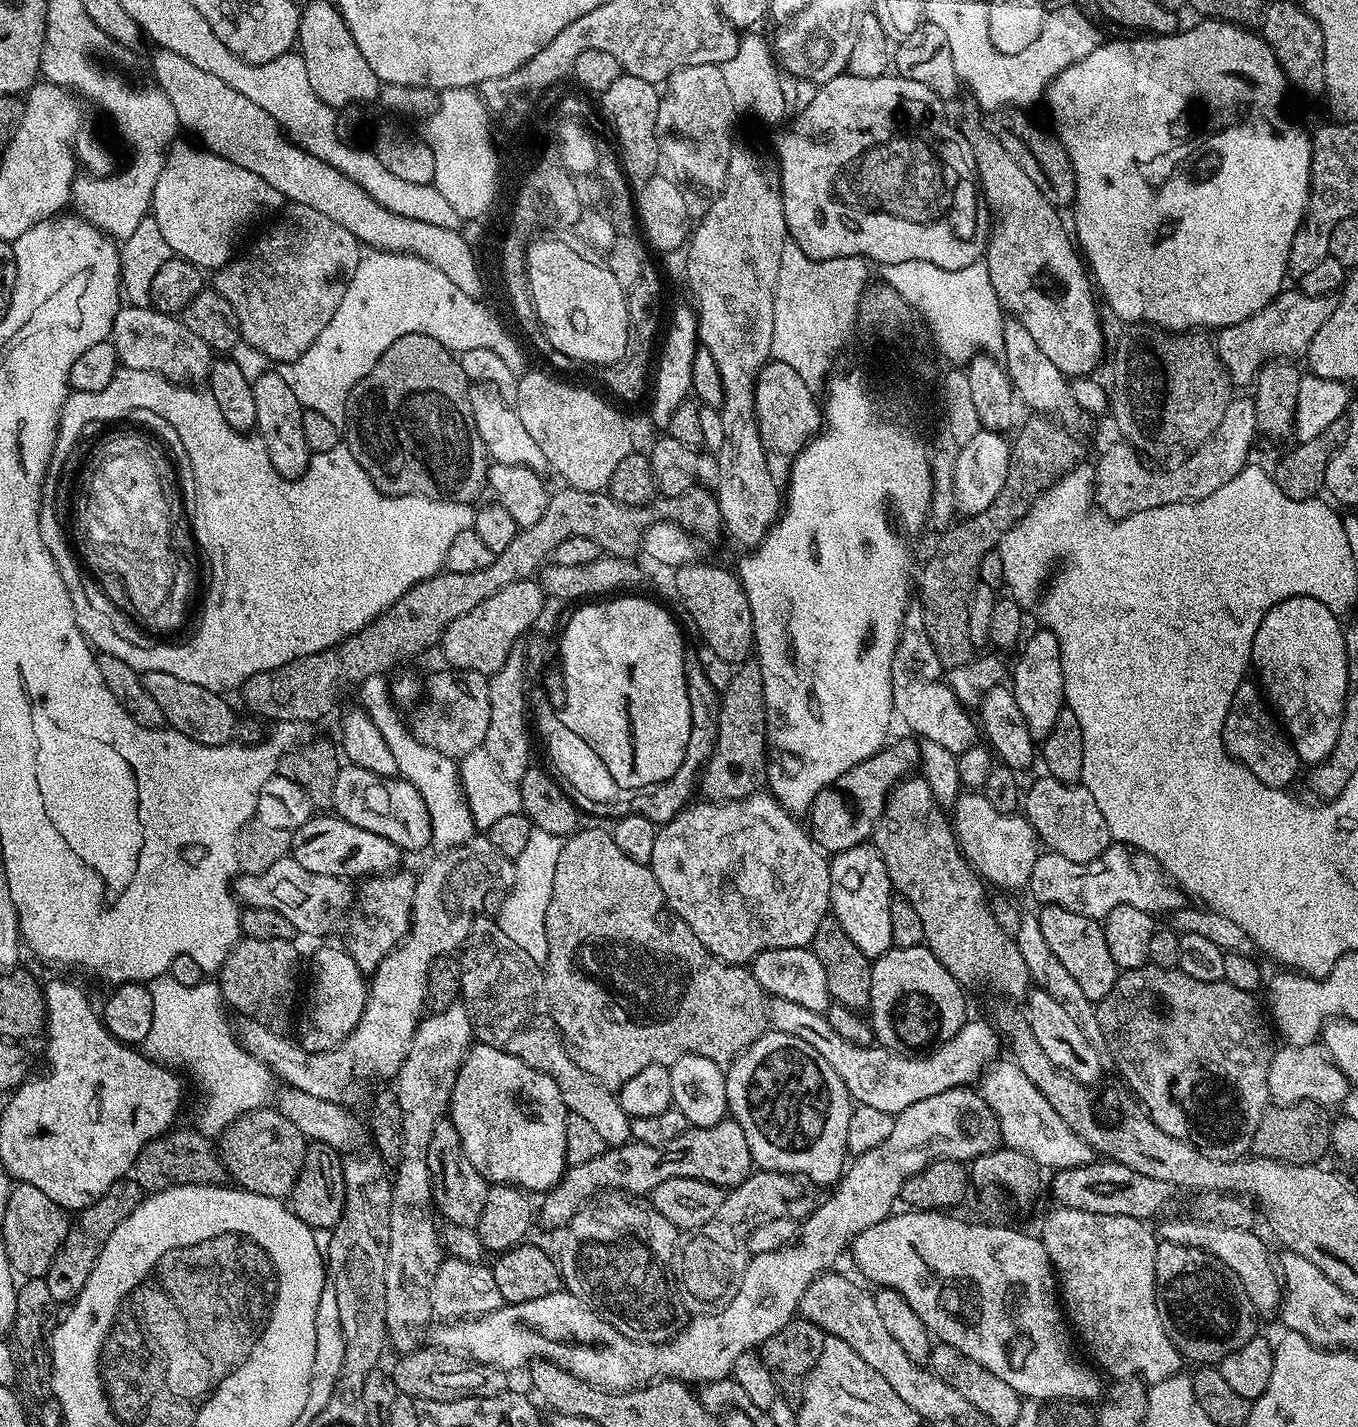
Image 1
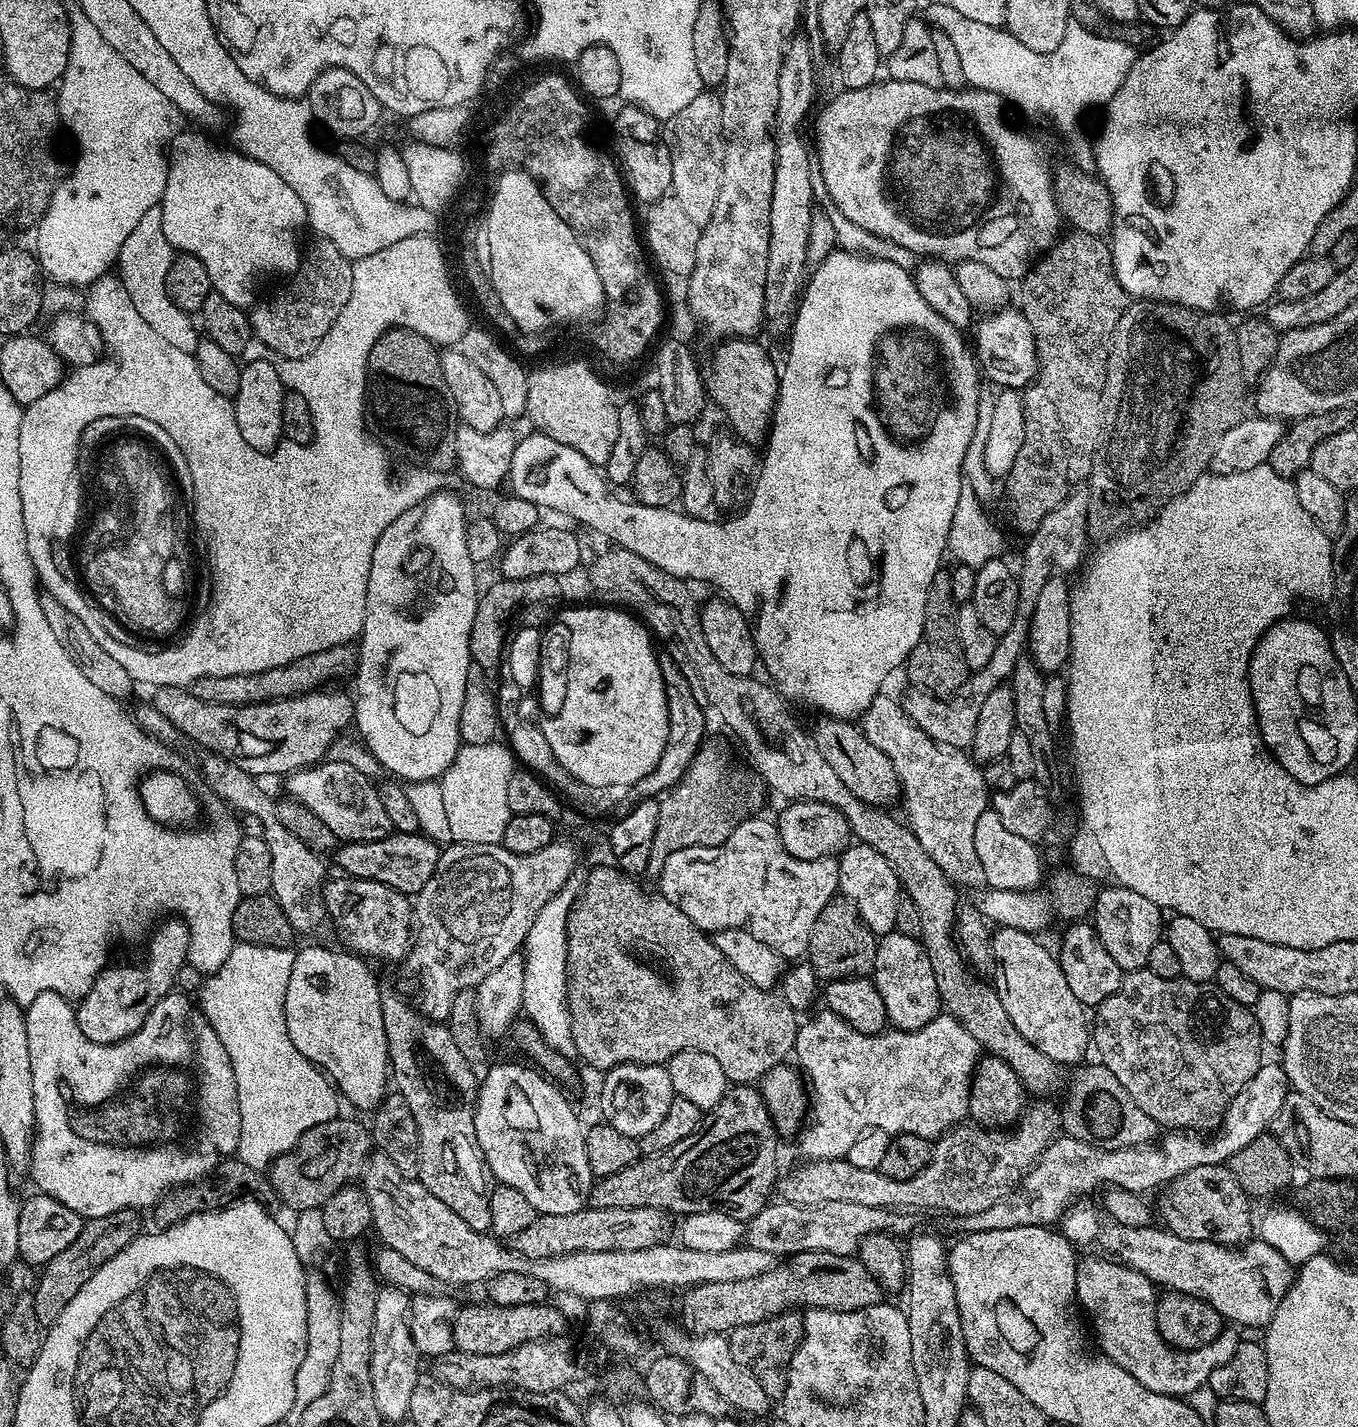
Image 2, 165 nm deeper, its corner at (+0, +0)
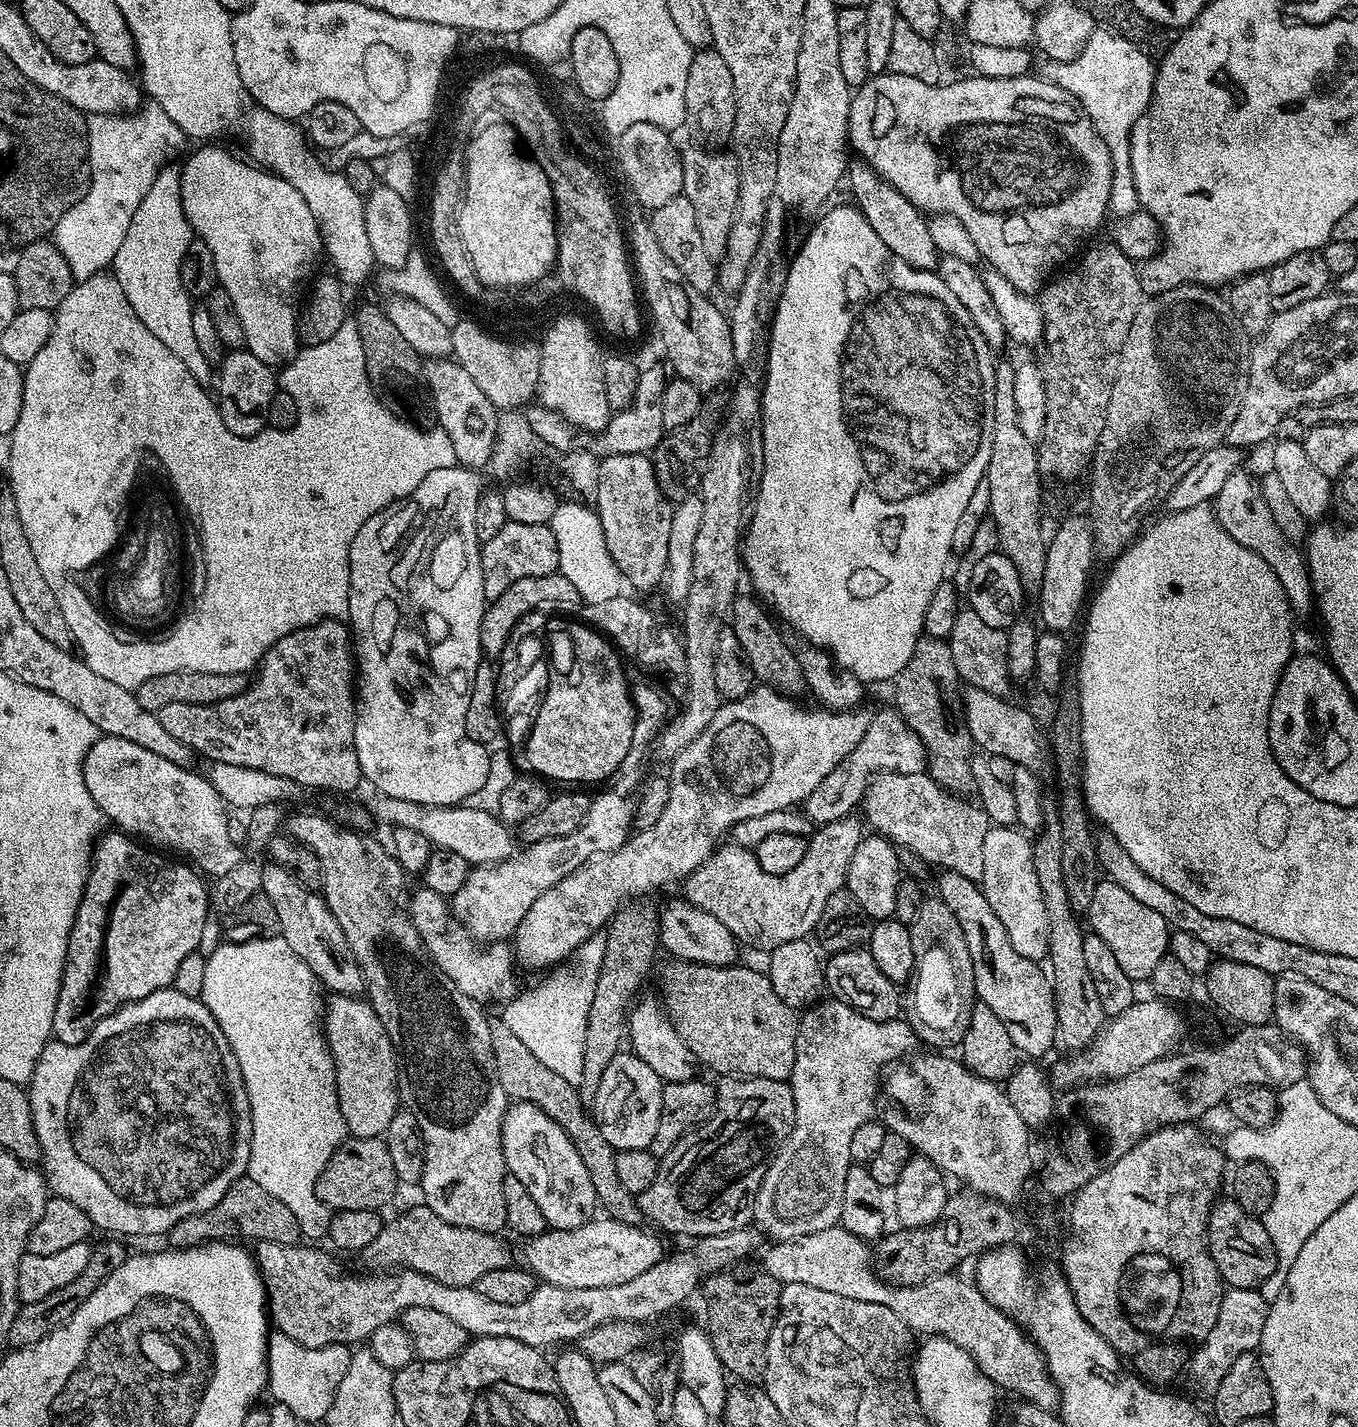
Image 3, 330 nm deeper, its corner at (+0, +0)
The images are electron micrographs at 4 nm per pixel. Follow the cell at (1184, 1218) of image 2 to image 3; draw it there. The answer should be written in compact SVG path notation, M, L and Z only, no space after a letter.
M1219 1199L1211 1210L1208 1221L1208 1249L1220 1277L1227 1287L1259 1289L1276 1269L1276 1252L1266 1233L1263 1221L1242 1210L1235 1199Z

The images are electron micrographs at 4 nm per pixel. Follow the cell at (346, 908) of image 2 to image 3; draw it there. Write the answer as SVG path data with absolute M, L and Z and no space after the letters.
M420 886L410 896L410 915L418 938L424 943L424 949L438 967L472 1000L500 1000L507 1002L517 995L516 976L512 973L514 948L508 942L477 943L472 939L460 921L450 914L450 904L445 897L434 894L434 890Z

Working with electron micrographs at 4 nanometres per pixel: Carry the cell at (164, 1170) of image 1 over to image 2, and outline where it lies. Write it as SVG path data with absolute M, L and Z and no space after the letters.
M225 1158L200 1180L193 1180L191 1184L177 1184L175 1188L163 1192L150 1212L153 1222L156 1223L153 1225L157 1229L169 1228L199 1212L214 1212L245 1198L255 1198L265 1206L272 1206L272 1203L275 1205L278 1200L276 1191L265 1177L263 1180L260 1176L263 1175L257 1169L246 1166L246 1162L239 1158Z

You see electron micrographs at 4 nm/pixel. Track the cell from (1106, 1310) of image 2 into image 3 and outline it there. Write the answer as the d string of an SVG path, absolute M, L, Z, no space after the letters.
M1229 1287L1221 1298L1221 1309L1218 1311L1217 1324L1208 1335L1206 1346L1200 1346L1197 1352L1193 1351L1190 1363L1186 1368L1188 1376L1188 1388L1193 1392L1191 1395L1210 1398L1218 1390L1222 1378L1230 1371L1230 1366L1242 1354L1256 1352L1262 1338L1262 1326L1266 1326L1266 1314L1268 1313L1269 1301L1263 1291L1257 1289L1238 1289Z

